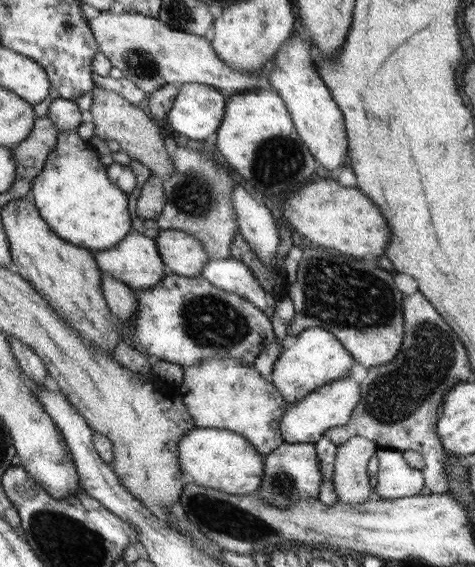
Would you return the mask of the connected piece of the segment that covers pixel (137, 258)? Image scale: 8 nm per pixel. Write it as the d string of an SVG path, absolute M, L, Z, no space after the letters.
M133 230L116 248L107 249L96 254L96 262L103 275L112 275L134 291L156 287L168 274L167 265L160 255L155 239Z

